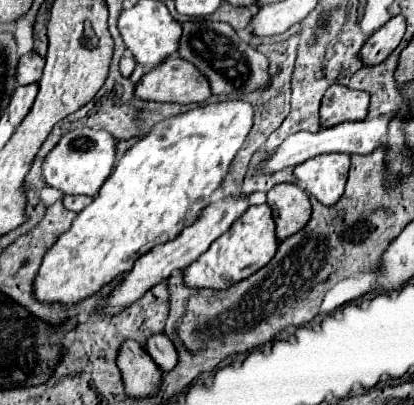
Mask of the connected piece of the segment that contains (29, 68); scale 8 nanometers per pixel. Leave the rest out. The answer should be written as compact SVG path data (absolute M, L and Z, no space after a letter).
M35 52L23 54L23 56L19 58L17 82L19 82L21 86L27 86L27 84L33 84L33 82L39 82L41 72L43 72L43 64L45 64L45 60L43 60L41 56L37 56Z

